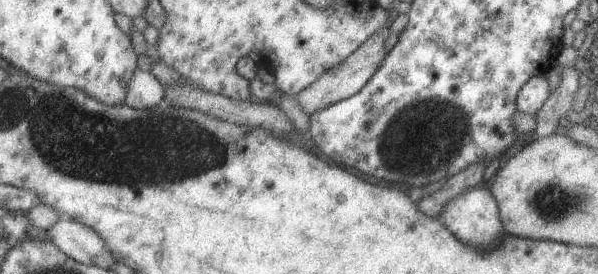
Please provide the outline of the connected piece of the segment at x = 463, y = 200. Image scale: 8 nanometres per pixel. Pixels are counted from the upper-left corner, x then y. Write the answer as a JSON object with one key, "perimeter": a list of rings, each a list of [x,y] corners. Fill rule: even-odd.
{"perimeter":[[[470,189],[464,191],[460,195],[456,195],[454,199],[450,199],[444,209],[440,211],[438,219],[448,227],[448,231],[460,239],[462,243],[476,247],[476,249],[488,249],[488,247],[496,247],[500,237],[504,235],[504,225],[500,221],[500,213],[498,213],[498,203],[492,197],[490,191],[486,189]]]}

